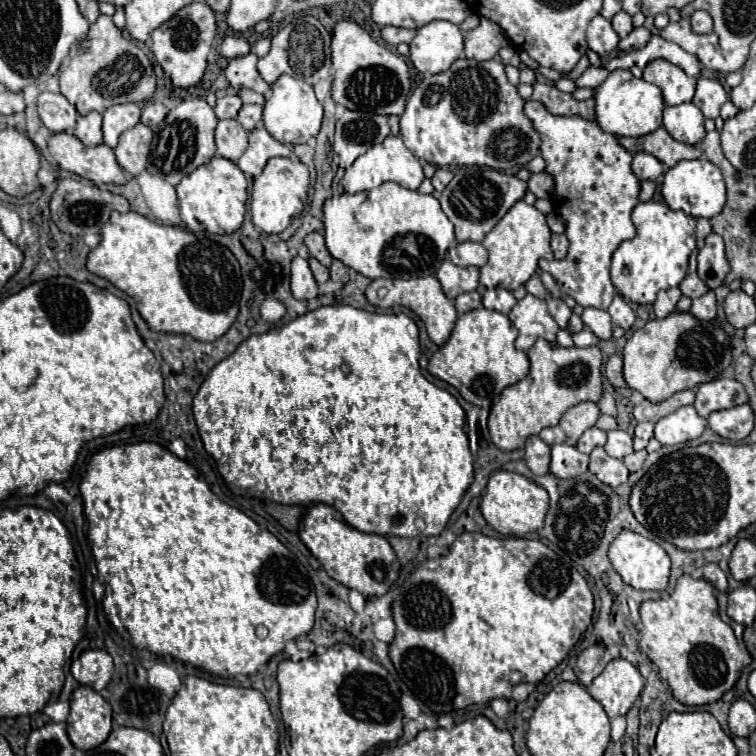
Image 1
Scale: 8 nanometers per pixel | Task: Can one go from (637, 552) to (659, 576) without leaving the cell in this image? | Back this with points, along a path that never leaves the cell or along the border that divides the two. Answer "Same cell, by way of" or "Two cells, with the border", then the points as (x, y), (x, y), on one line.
Same cell, by way of (652, 578)

